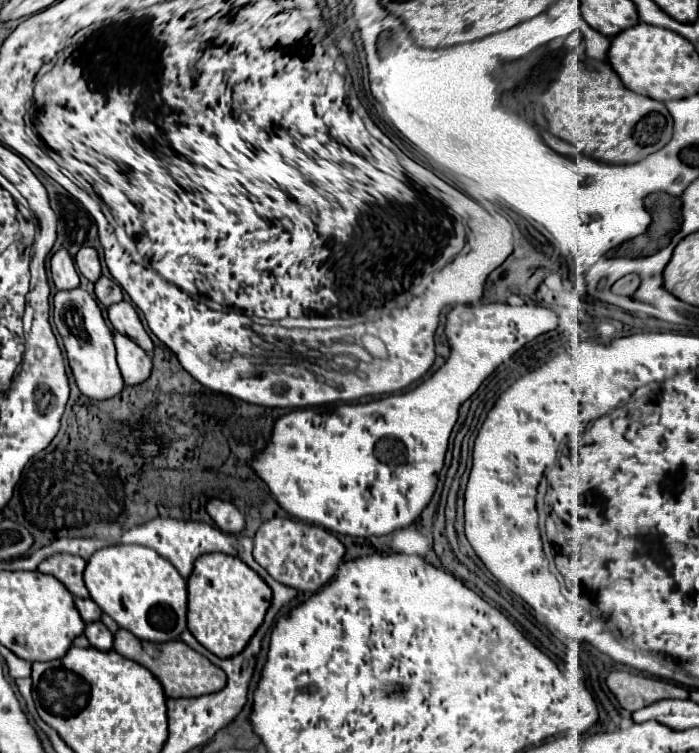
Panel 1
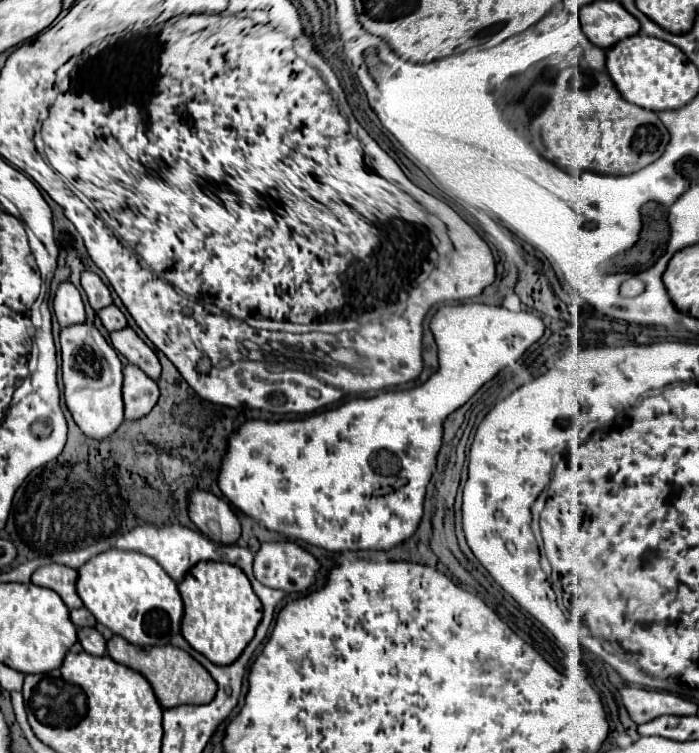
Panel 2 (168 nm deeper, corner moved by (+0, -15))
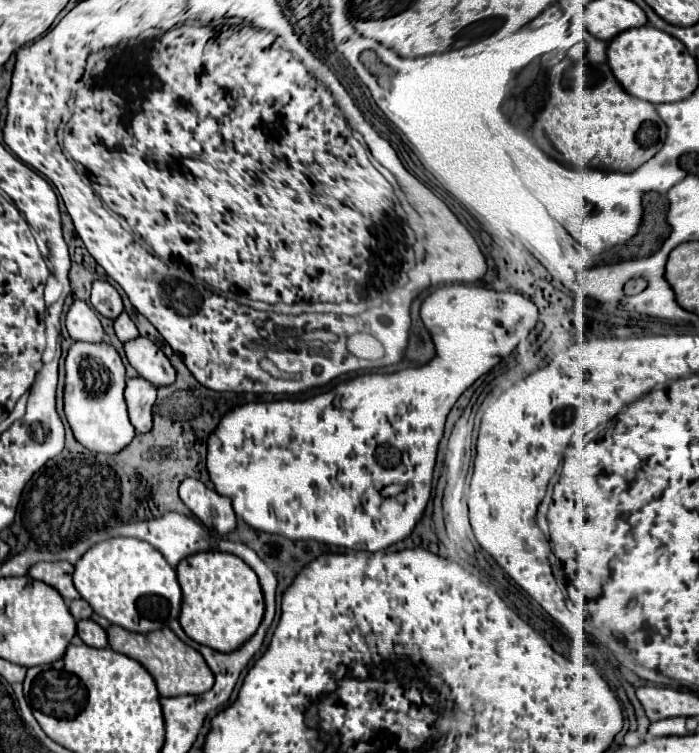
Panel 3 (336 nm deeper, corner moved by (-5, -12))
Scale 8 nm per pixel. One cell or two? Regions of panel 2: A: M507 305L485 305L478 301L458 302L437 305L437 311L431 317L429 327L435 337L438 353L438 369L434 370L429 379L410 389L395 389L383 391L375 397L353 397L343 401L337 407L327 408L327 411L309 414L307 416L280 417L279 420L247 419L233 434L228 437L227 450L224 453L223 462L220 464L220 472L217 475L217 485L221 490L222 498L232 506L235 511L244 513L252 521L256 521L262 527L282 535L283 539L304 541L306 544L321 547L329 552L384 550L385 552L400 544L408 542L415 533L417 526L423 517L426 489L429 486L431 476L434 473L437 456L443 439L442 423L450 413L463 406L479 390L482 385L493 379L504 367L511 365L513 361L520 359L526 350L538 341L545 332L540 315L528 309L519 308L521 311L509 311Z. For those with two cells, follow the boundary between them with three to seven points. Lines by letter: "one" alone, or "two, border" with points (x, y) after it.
A: one

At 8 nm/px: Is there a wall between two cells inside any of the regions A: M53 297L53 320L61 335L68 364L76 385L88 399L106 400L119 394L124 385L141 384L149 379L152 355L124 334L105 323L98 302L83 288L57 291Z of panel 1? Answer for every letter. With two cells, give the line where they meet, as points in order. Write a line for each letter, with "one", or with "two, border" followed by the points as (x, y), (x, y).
A: two, border (112, 329), (115, 361), (125, 384)

